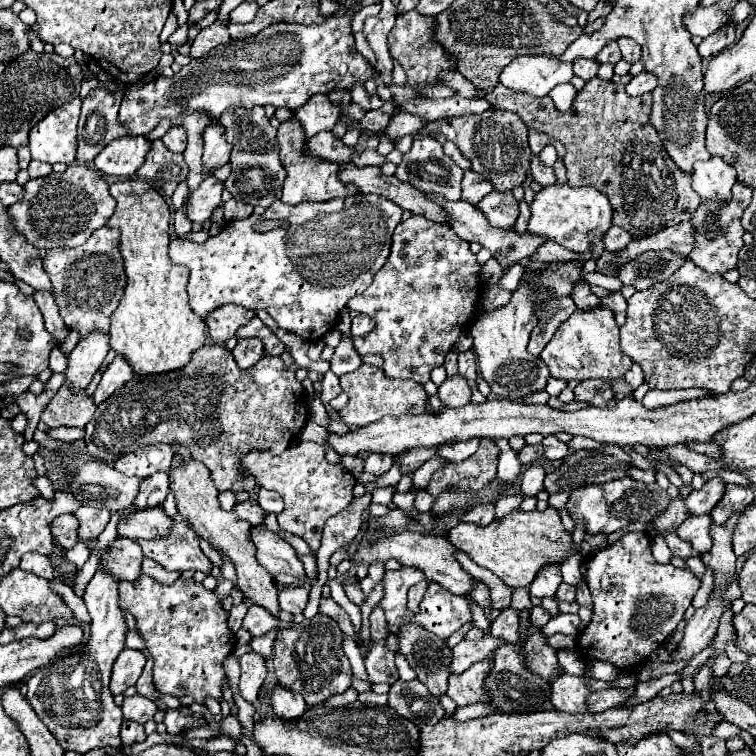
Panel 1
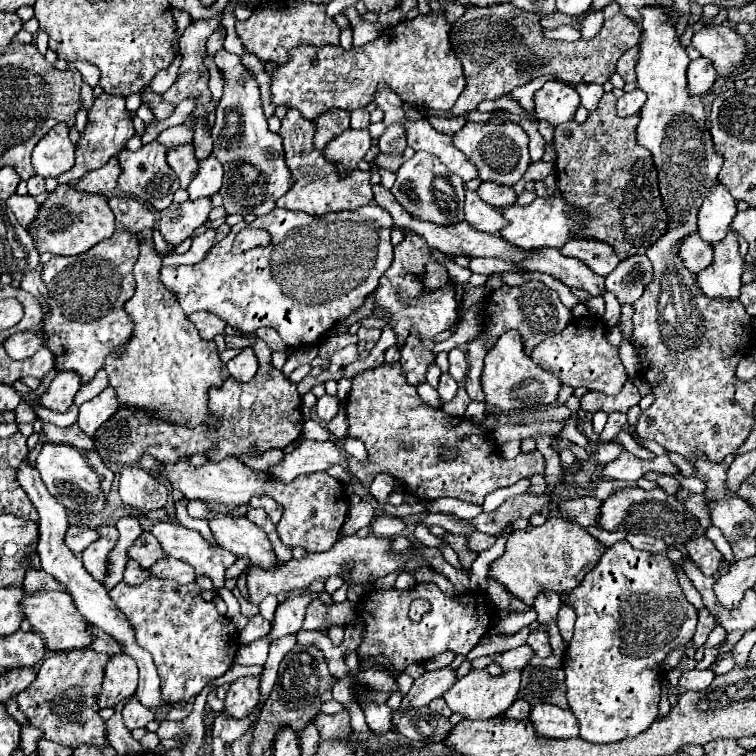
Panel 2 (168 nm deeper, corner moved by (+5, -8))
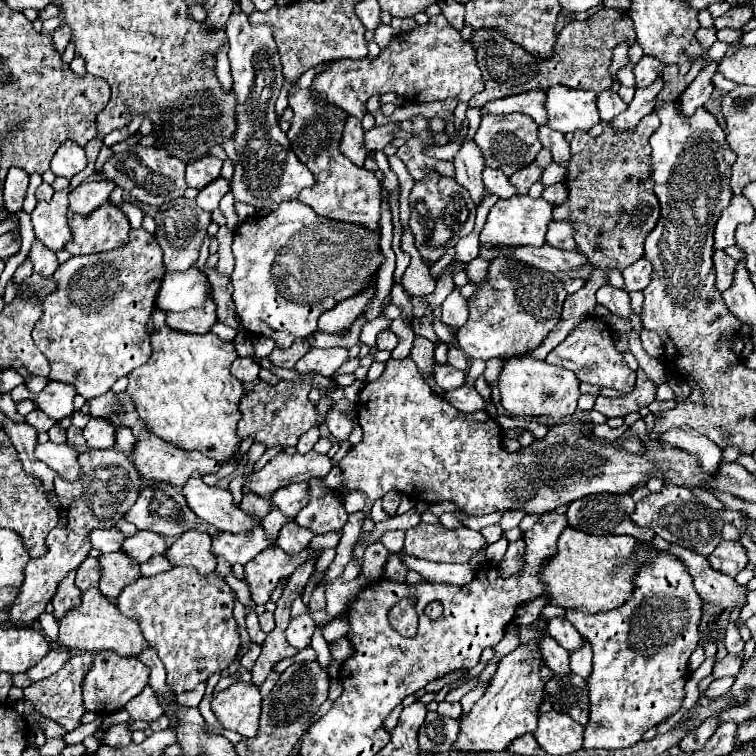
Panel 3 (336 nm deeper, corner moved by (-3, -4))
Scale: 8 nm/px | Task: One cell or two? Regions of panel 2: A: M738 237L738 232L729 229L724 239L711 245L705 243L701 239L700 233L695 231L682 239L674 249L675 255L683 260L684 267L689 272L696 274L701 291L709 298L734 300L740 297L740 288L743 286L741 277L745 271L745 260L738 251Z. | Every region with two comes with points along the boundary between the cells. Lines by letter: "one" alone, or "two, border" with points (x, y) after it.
A: two, border (712, 245), (711, 261), (706, 267), (695, 273)

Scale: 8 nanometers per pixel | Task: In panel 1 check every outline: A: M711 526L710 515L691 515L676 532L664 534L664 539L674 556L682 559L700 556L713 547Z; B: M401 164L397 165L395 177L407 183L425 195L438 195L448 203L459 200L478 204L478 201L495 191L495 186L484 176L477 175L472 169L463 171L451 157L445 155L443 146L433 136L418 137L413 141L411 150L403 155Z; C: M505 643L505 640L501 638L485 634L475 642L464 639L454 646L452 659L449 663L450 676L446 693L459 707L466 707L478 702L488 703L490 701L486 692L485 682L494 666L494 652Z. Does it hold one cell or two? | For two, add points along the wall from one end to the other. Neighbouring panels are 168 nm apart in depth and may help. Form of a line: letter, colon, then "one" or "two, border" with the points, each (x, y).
A: two, border (676, 532), (688, 543), (700, 554)
B: two, border (464, 171), (461, 180), (462, 199)
C: two, border (493, 653), (491, 652), (482, 659), (477, 660), (461, 673), (450, 675)

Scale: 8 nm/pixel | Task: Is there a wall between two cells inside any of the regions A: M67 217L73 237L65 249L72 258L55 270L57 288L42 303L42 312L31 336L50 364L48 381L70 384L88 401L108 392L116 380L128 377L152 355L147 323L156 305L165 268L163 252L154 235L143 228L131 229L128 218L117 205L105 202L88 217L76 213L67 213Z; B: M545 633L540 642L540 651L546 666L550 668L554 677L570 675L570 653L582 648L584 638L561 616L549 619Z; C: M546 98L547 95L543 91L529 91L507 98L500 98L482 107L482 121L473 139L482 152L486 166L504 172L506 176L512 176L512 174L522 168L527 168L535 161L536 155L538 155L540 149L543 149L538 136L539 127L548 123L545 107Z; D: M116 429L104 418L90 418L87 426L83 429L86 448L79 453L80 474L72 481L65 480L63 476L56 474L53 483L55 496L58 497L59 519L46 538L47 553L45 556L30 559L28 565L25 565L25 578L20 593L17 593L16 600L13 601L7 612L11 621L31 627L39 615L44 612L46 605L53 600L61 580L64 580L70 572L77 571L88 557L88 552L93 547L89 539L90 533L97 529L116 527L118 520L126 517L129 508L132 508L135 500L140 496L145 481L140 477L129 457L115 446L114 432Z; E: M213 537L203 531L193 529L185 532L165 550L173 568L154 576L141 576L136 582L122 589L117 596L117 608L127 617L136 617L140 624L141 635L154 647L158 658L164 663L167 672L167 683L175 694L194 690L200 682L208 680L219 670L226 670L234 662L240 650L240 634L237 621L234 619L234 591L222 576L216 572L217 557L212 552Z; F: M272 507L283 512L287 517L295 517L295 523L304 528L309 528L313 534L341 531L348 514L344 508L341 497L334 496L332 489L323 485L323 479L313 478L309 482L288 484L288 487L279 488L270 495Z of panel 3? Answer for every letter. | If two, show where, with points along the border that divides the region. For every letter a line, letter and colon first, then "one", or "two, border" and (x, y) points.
A: two, border (131, 229), (128, 233), (127, 242), (120, 247), (98, 253), (72, 256)
B: two, border (546, 635), (553, 637), (569, 653)
C: two, border (482, 115), (484, 113), (518, 111), (525, 113), (538, 127)
D: two, border (115, 446), (106, 449), (86, 448)
E: two, border (173, 567), (175, 565), (187, 565), (193, 566), (201, 573), (213, 572)
F: two, border (309, 482), (308, 502), (294, 516)

